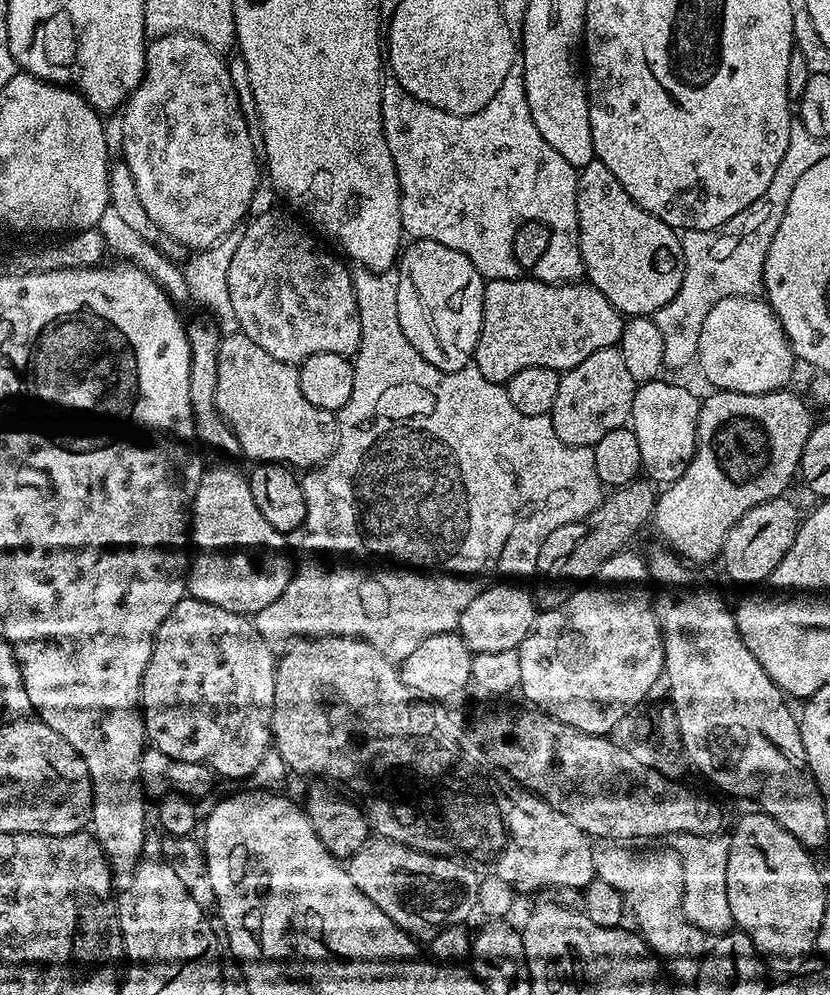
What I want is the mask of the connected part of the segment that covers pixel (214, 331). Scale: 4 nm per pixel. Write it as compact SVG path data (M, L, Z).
M196 320L187 325L190 342L190 406L196 419L196 438L205 449L213 448L224 456L241 455L240 443L234 430L226 423L216 405L216 387L218 386L218 352L222 332L215 323L208 320Z

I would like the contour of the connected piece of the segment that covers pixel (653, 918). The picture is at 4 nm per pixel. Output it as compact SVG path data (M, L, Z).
M602 844L595 847L594 864L597 879L608 882L616 890L624 894L625 907L629 915L634 916L640 930L641 939L645 940L653 953L661 959L670 958L676 961L679 974L691 979L698 963L708 949L708 936L705 932L692 925L683 914L683 874L681 860L671 850L658 852L638 852L624 844Z

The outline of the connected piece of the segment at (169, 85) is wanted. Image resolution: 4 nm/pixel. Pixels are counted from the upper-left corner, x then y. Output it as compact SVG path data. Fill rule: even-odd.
M171 32L169 36L152 40L147 45L144 54L144 76L122 108L122 113L124 112L124 125L120 128L121 134L124 135L122 160L134 176L139 201L142 202L144 211L150 216L151 221L160 228L160 231L183 244L188 250L212 248L219 244L220 239L233 227L239 225L245 219L252 196L258 187L256 179L262 176L261 169L260 172L256 169L258 148L257 145L256 148L252 145L252 136L248 133L248 120L244 117L243 110L240 109L240 96L236 93L236 84L232 81L227 66L224 65L224 59L225 57L221 53L211 48L202 38L191 36L189 32Z

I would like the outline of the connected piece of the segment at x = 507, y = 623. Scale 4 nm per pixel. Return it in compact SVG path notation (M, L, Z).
M496 582L485 587L463 612L458 631L472 653L491 654L497 650L517 650L520 643L532 633L538 605L531 591L515 588L512 584L515 583Z

